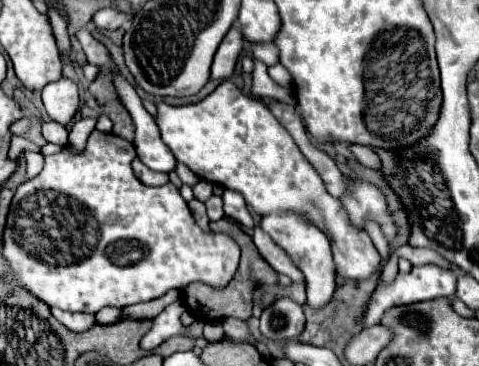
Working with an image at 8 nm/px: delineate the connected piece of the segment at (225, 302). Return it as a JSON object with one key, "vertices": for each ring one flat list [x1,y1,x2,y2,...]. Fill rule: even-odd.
{"vertices":[[222,218,218,222,210,222,210,228,216,230,216,232,222,232,222,234,228,234,230,238,234,238,242,250,242,258,240,258,240,266,234,274,234,278,224,286,224,288,212,288,208,284,190,284,190,288,184,290,184,302,186,302,186,308,188,312,196,318,196,314,204,320,224,320,228,316,234,316,234,318,240,318,240,320,248,320,252,316,252,292,256,286,260,284,276,284,278,282,278,274,272,270,272,266,260,256,258,248,254,246,252,238,236,224,232,222,230,218],[196,294,220,294,220,298,216,296,202,296,198,302,196,302]]}

